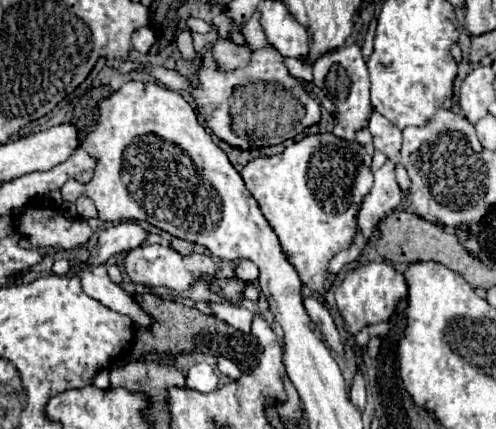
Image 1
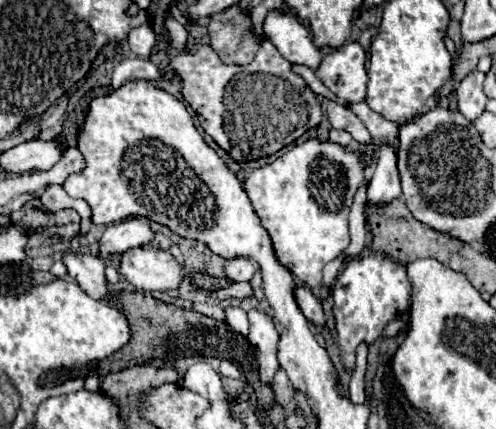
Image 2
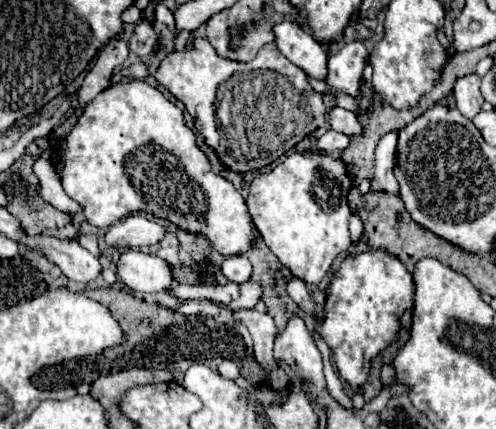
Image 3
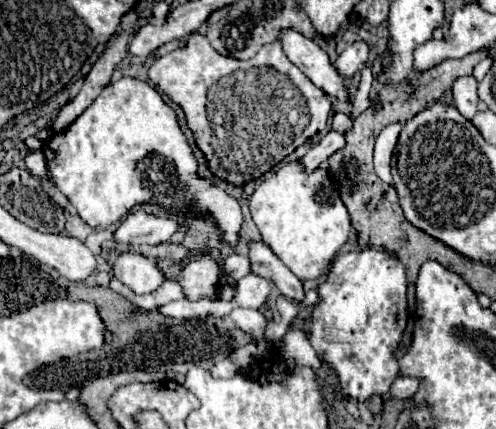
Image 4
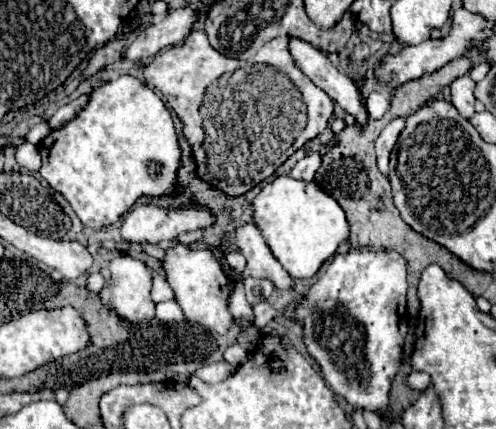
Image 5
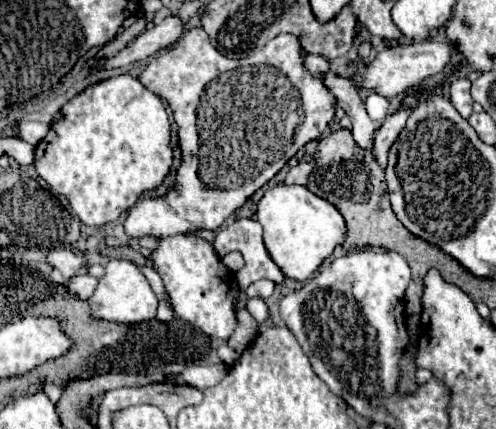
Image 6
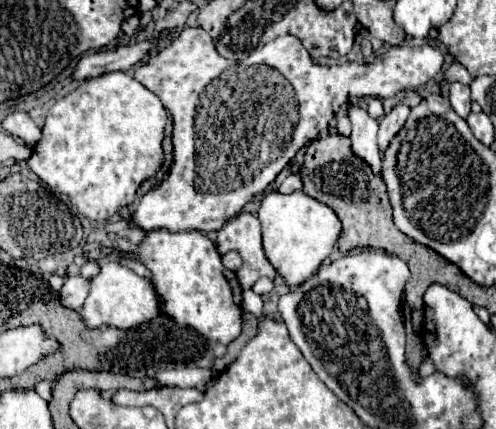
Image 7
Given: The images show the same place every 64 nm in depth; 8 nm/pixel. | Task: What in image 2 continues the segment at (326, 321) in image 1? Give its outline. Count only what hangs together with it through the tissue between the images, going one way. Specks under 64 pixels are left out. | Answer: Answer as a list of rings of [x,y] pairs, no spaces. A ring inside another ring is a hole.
[[[296,286],[294,288],[294,296],[296,296],[296,304],[298,308],[304,312],[304,316],[312,322],[312,324],[324,324],[324,312],[322,312],[322,304],[320,300],[312,294],[310,288],[306,286]]]

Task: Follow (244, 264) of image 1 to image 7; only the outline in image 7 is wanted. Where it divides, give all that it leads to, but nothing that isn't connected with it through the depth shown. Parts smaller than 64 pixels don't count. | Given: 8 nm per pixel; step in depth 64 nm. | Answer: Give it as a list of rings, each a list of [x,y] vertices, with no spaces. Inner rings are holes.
[[[228,252],[228,254],[224,254],[224,256],[222,256],[222,262],[224,262],[224,266],[226,266],[228,270],[232,270],[232,272],[240,270],[240,266],[242,266],[242,258],[240,258],[238,252]]]

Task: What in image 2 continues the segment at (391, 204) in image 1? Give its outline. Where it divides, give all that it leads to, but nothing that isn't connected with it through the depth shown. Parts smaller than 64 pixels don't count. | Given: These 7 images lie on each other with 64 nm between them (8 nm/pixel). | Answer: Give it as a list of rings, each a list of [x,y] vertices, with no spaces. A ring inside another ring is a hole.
[[[392,142],[382,144],[378,150],[378,166],[368,186],[370,204],[386,204],[400,198],[400,178],[396,170],[396,148]]]

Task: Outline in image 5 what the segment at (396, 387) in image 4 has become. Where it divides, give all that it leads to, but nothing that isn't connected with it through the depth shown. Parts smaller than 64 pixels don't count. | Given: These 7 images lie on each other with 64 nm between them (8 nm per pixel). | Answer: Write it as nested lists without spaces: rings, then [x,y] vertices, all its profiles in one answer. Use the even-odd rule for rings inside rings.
[[[412,372],[412,374],[408,376],[408,386],[414,388],[414,390],[418,390],[418,392],[426,390],[428,384],[430,384],[430,376],[428,376],[426,372]]]

